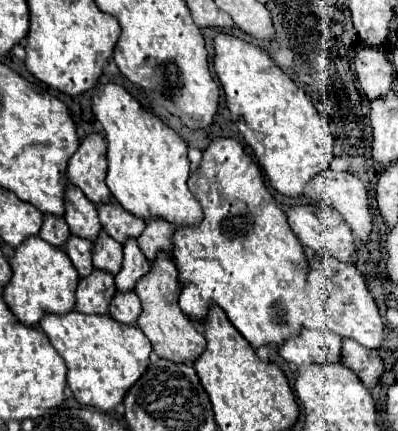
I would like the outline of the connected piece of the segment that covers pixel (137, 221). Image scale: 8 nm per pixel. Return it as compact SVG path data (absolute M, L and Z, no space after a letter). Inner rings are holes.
M117 200L95 204L95 208L97 208L103 230L117 242L127 240L127 236L137 238L139 232L143 232L145 228L145 222L141 218L131 216L131 212L127 212L121 204L117 204Z

